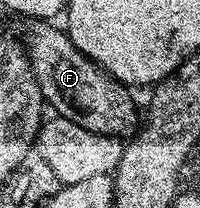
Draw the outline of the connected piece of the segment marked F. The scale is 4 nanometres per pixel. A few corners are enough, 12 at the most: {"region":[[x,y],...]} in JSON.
{"region":[[34,24],[24,49],[42,97],[88,132],[140,122],[129,89],[65,29]]}

